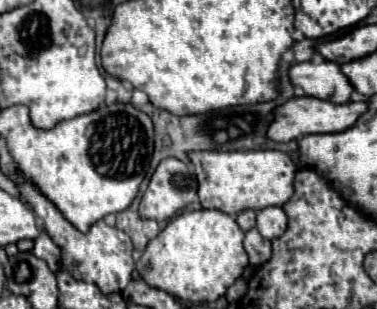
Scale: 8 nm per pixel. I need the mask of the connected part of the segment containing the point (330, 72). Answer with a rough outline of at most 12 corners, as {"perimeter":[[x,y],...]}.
{"perimeter":[[328,60],[296,62],[294,88],[334,104],[350,102],[352,84]]}

